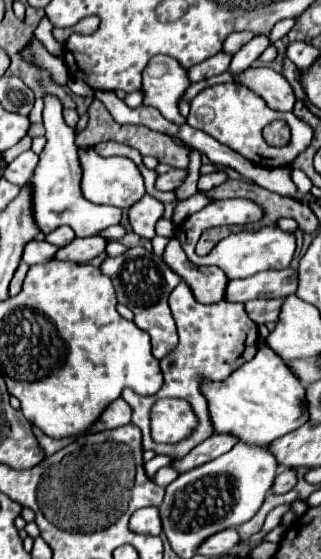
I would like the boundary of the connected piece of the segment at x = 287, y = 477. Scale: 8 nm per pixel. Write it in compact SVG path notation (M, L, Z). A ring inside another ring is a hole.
M281 471L281 473L275 477L275 483L273 483L273 487L271 487L271 495L283 495L283 493L287 493L289 489L293 489L295 483L297 483L295 471Z

